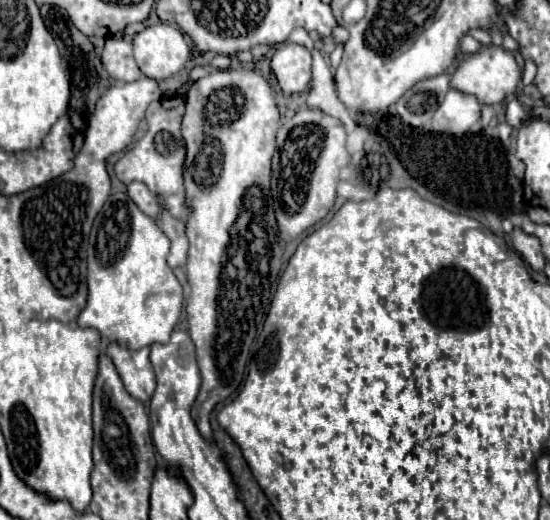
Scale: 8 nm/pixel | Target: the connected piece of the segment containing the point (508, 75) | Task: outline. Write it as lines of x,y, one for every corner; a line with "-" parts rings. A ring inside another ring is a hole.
484,44
482,50
464,56
456,70
452,72
450,78
450,86
458,88
460,92
466,94
474,94
478,96
478,100
482,100
482,104
498,104
502,102
508,94
512,94
518,86
522,78
522,70
518,68
512,52
508,52
504,46
496,46
496,44

